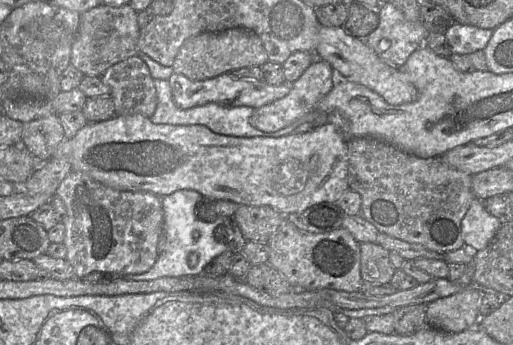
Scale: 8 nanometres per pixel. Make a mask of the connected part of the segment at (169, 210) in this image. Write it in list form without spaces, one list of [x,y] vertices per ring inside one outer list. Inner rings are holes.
[[[178,190],[161,197],[164,211],[163,236],[158,244],[158,257],[155,264],[145,273],[124,275],[128,281],[148,281],[161,277],[198,276],[213,258],[228,250],[227,243],[218,242],[214,237],[217,226],[223,225],[227,216],[218,216],[213,222],[199,220],[194,214],[194,208],[203,196],[194,190]],[[193,231],[199,232],[199,238],[194,239]]]

